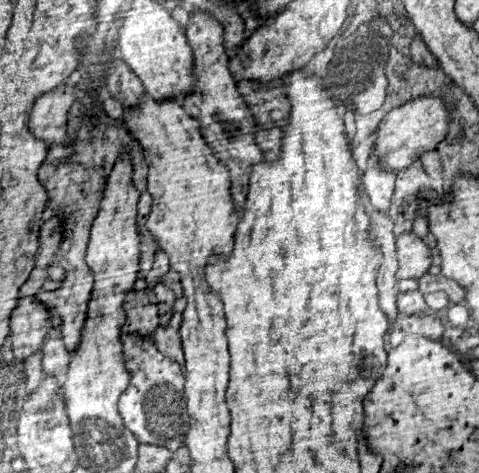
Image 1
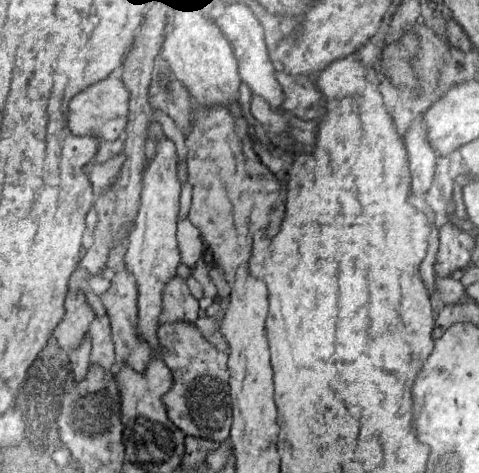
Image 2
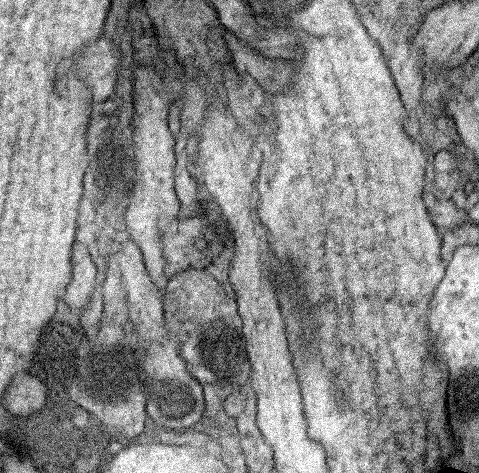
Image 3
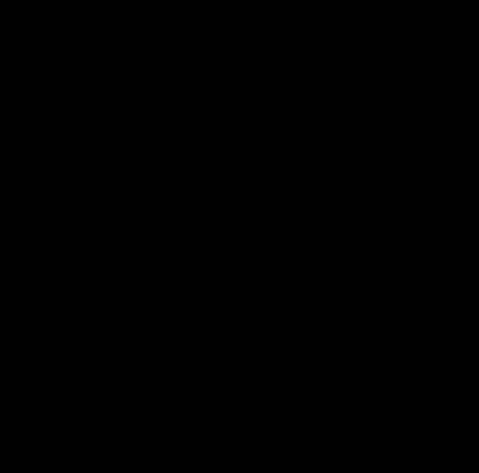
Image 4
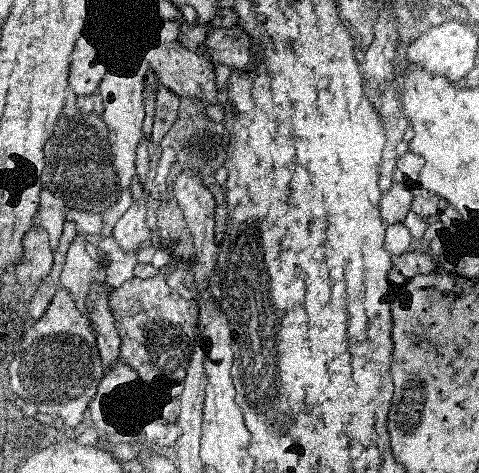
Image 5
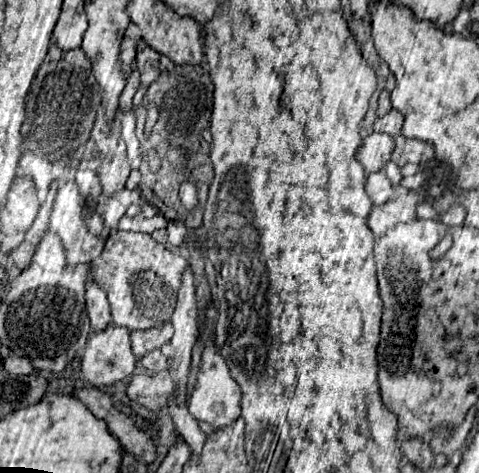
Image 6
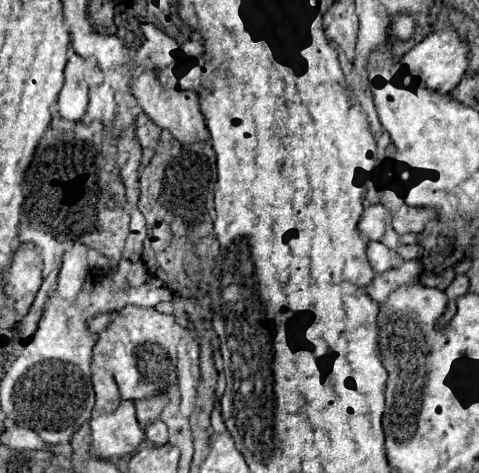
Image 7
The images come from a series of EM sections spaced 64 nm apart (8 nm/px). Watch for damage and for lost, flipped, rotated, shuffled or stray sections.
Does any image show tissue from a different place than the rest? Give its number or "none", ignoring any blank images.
none

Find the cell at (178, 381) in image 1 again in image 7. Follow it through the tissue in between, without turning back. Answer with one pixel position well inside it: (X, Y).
(139, 349)

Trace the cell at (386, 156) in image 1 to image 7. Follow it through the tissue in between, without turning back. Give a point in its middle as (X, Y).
(443, 57)

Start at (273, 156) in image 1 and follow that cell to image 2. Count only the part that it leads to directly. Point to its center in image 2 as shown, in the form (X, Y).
(287, 132)

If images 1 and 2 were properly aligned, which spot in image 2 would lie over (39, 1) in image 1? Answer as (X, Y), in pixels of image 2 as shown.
(79, 0)

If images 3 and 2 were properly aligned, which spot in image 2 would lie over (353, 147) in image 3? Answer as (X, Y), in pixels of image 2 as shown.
(357, 212)

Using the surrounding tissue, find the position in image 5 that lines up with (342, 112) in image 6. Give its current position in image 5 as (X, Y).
(357, 161)

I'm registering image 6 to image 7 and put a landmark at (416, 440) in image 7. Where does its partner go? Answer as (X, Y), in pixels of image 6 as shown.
(410, 371)

